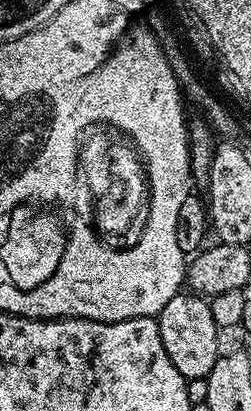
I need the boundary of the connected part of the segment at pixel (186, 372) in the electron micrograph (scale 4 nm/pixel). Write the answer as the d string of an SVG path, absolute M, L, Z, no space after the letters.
M181 292L162 308L158 316L160 331L162 332L162 345L166 347L166 356L174 363L174 368L184 379L207 378L214 364L220 359L221 331L214 324L214 316L210 312L210 301L201 295L191 292Z

